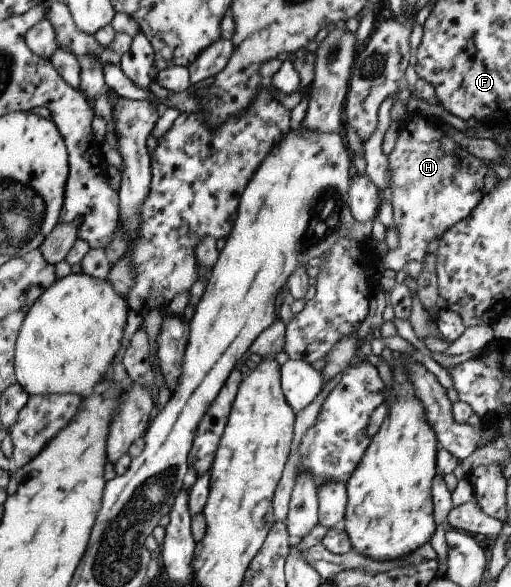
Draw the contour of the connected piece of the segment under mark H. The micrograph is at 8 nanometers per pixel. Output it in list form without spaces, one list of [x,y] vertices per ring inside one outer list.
[[[414,112],[399,123],[396,146],[387,158],[392,173],[391,206],[400,244],[382,259],[385,269],[396,273],[407,263],[422,262],[432,240],[470,216],[484,196],[484,178],[489,168],[486,161],[472,156],[446,136],[442,130],[446,123],[439,116]]]

